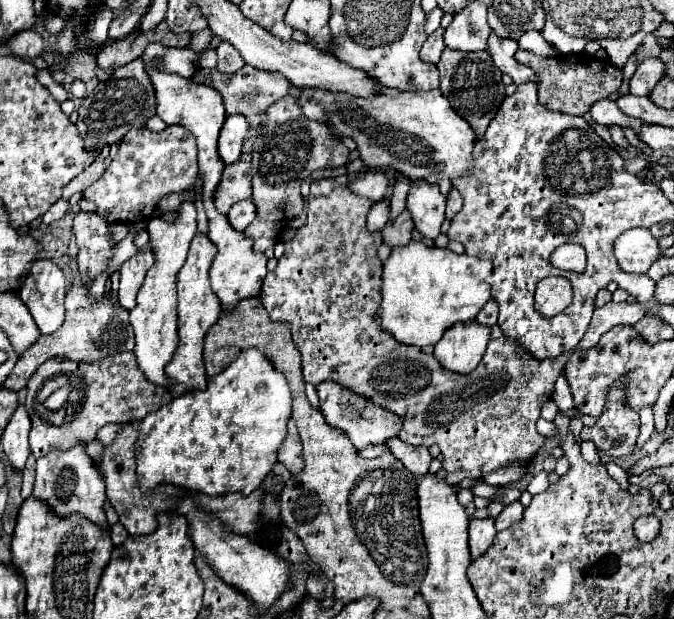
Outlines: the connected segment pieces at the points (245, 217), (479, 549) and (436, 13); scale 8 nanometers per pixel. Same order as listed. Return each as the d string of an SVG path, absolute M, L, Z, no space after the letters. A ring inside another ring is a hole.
M242 200L236 202L230 212L228 212L228 220L236 230L244 230L256 216L256 206L252 200Z
M484 518L484 520L470 520L468 526L468 534L470 534L470 554L472 558L478 558L480 554L484 554L494 536L496 536L496 528L494 528L494 520L492 518Z
M434 8L430 14L428 14L428 20L426 20L426 32L432 34L438 26L440 26L440 20L442 20L444 12L440 8Z

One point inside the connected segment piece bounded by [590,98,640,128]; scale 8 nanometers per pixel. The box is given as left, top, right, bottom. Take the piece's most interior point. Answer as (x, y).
(604, 112)

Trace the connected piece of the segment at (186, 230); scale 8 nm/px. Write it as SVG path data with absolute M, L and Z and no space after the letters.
M184 202L184 206L180 208L180 218L176 222L152 218L146 228L150 232L156 262L146 274L146 280L136 298L136 306L130 310L130 324L136 334L136 348L138 348L136 360L140 370L152 384L168 386L172 380L168 378L164 368L178 348L178 338L174 336L174 328L177 328L176 277L188 256L192 236L196 234L196 208L192 202Z

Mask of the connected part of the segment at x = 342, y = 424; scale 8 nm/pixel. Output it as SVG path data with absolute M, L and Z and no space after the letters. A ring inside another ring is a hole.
M322 382L316 386L316 392L320 398L320 412L326 416L326 422L340 428L358 450L366 448L368 444L384 444L388 438L398 436L398 432L402 428L402 422L396 414L388 412L386 408L382 410L372 400L366 400L364 396L352 392L350 388L344 388L342 384Z

